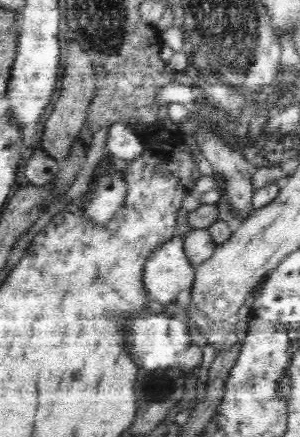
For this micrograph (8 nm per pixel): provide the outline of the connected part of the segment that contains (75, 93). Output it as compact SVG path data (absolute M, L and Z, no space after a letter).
M76 41L69 43L69 51L67 51L67 59L65 59L65 69L61 73L61 81L59 81L59 93L57 99L53 101L53 111L45 121L45 129L43 129L43 137L41 148L56 162L64 163L72 151L73 143L75 143L79 133L82 131L85 120L86 111L90 105L90 101L95 95L96 75L91 58L87 52L77 45Z

